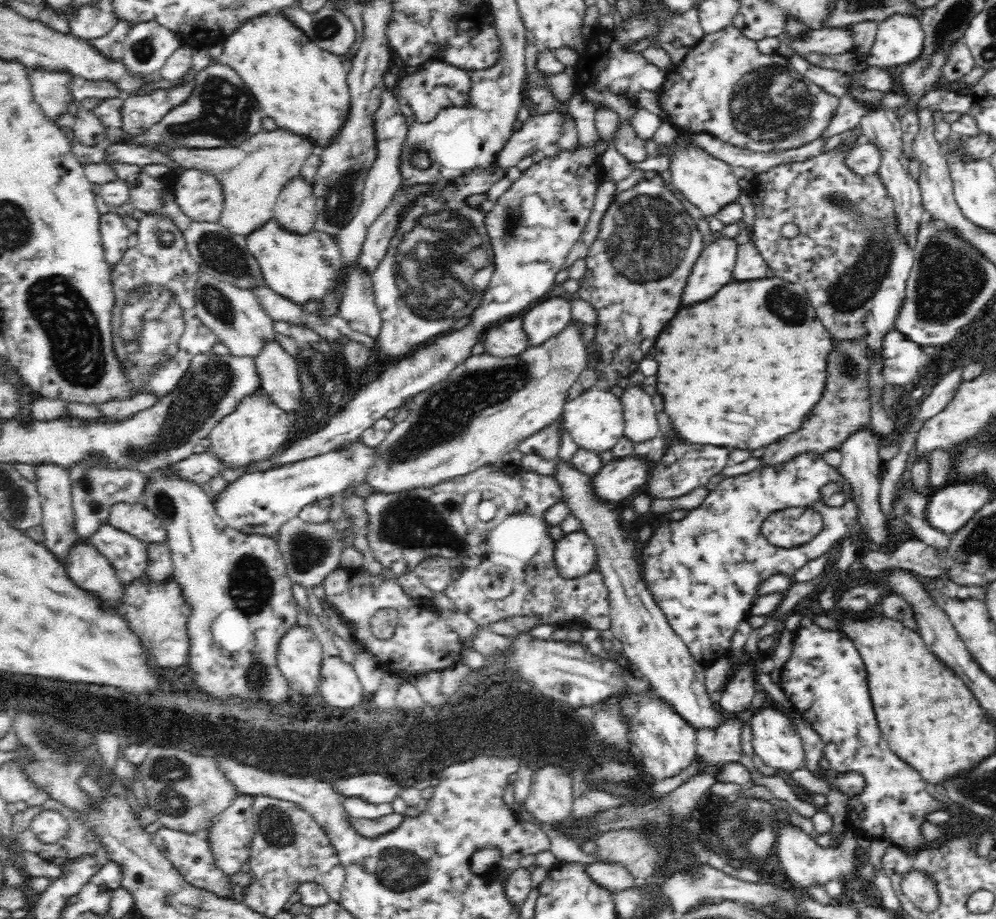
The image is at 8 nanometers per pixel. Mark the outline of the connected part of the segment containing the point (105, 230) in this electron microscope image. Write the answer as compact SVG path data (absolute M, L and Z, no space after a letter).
M115 211L101 215L101 239L106 260L112 264L120 262L123 254L128 251L128 236L131 232L126 227L122 216Z

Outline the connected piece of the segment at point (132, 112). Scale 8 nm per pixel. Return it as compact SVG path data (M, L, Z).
M195 73L185 78L185 85L174 86L167 90L156 90L146 96L125 96L120 112L121 128L128 135L146 133L152 126L160 122L172 108L183 104L193 90Z

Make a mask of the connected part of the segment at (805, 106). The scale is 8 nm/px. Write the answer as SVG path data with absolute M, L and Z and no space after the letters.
M732 24L718 32L705 34L697 45L684 50L682 62L667 73L657 95L664 119L674 124L678 131L706 133L735 148L764 153L791 150L817 140L839 108L836 96L794 72L787 57L761 53L757 41L742 36Z

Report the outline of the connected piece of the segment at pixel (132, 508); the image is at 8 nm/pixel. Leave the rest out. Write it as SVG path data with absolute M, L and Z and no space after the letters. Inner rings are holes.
M118 503L110 509L106 522L115 529L148 543L166 542L166 529L156 515L138 503Z

